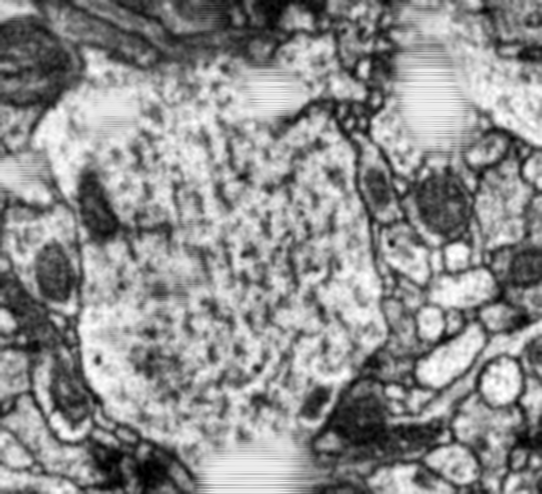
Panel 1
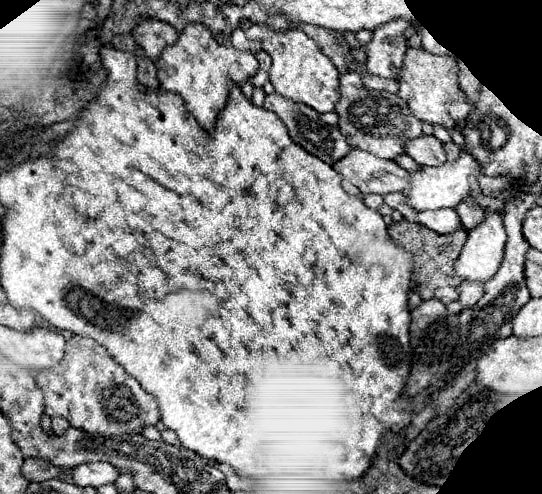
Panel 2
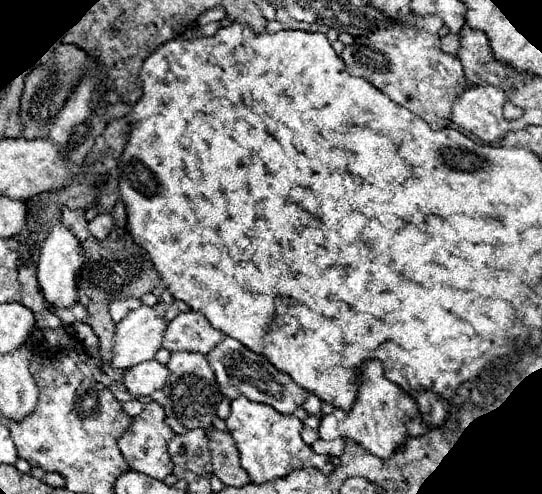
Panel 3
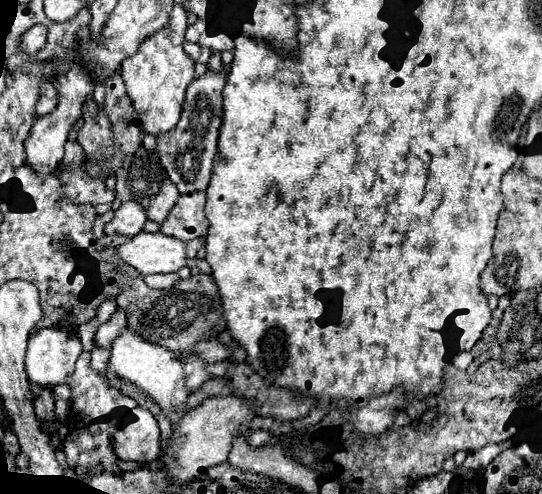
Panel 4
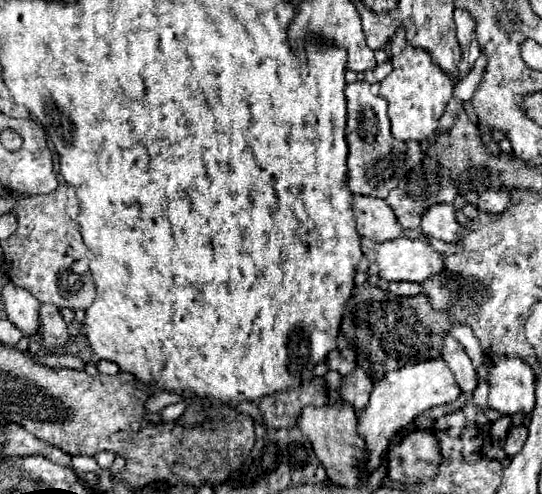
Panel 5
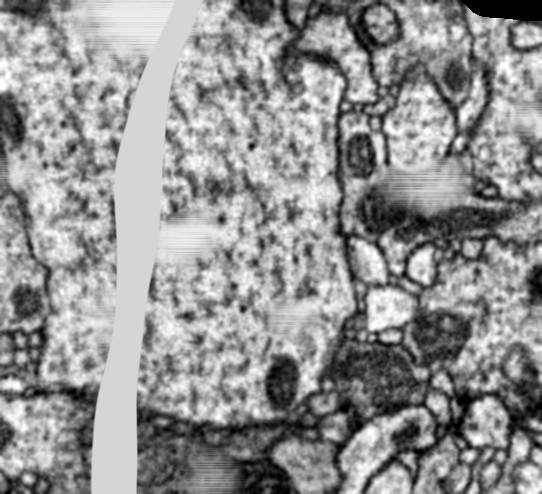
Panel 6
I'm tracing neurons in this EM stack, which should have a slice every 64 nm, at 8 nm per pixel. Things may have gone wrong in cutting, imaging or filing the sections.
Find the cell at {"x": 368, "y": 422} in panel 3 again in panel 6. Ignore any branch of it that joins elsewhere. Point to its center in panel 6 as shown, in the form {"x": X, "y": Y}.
{"x": 329, "y": 36}

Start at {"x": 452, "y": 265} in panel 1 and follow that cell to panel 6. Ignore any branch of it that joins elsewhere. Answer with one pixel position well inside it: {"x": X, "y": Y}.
{"x": 420, "y": 266}

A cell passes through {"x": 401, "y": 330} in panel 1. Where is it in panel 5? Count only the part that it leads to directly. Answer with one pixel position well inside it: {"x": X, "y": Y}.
{"x": 387, "y": 331}

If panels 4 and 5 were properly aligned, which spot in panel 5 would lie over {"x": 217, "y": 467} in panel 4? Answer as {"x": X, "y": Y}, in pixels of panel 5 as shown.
{"x": 335, "y": 484}

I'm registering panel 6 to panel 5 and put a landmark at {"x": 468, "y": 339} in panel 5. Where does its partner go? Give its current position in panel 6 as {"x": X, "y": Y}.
{"x": 445, "y": 377}

